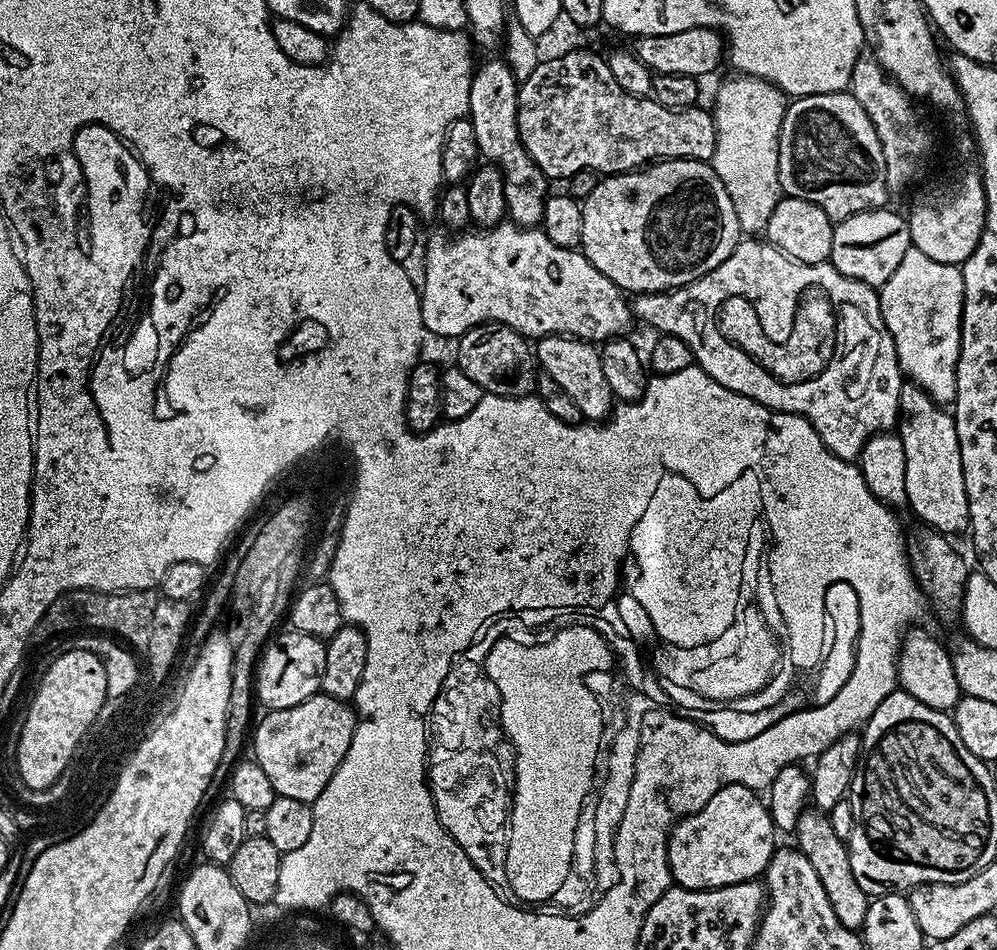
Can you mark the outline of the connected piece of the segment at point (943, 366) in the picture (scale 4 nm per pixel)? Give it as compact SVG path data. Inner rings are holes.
M911 248L906 250L906 255L902 257L902 262L898 265L898 270L894 270L894 274L890 274L890 278L879 289L880 305L882 306L882 318L886 322L886 330L890 330L890 334L894 338L894 350L898 354L898 362L900 363L900 371L911 383L918 385L922 390L926 390L926 394L930 394L930 398L936 404L941 406L952 406L956 402L956 367L958 366L958 354L960 353L960 331L962 330L962 306L964 305L964 273L955 264L947 264L946 262L934 262L934 258L926 258L926 254L922 254L922 250Z

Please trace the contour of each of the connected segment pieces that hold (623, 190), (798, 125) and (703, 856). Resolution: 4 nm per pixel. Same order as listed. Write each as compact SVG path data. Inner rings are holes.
M657 160L645 167L636 169L635 172L618 172L605 175L597 179L594 190L580 205L582 210L582 242L579 251L610 282L614 282L620 289L628 294L643 294L645 292L670 292L672 289L685 287L687 284L702 278L714 270L715 267L725 262L736 245L742 239L738 214L734 214L734 202L730 202L730 194L726 194L726 186L722 186L722 178L712 169L711 163L703 160Z
M851 91L801 96L789 103L780 131L778 182L784 196L802 198L806 202L814 202L814 206L822 206L822 210L826 210L833 222L845 220L859 212L872 212L889 203L886 158L882 158L882 142L878 142L878 130L874 130L870 114L862 110Z
M727 784L714 794L714 798L710 798L710 802L706 802L702 810L690 814L685 820L672 826L672 833L668 836L668 861L673 881L679 887L690 890L725 888L738 882L763 877L770 858L776 853L778 833L768 813L767 803L756 796L759 796L757 789L741 784Z

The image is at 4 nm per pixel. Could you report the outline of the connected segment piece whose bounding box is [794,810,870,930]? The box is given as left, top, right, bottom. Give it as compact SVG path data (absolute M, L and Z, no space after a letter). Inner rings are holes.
M805 810L796 823L794 839L795 847L810 858L810 866L814 866L818 878L822 878L822 890L826 890L826 898L830 898L830 907L838 914L838 922L853 930L863 929L870 897L854 879L847 843L834 834L834 826L830 826L827 815L819 810Z

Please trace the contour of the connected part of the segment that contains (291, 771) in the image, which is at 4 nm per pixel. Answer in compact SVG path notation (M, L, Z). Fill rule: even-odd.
M317 694L286 710L268 710L250 736L251 755L270 777L277 796L311 804L342 766L356 729L356 710L347 700Z

